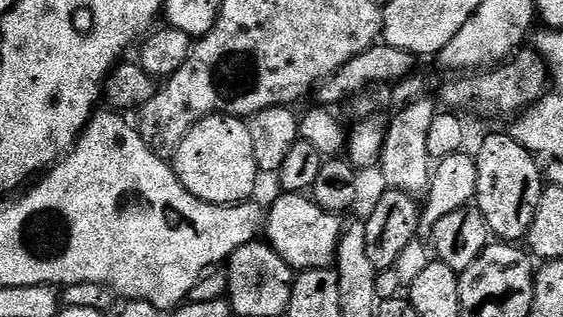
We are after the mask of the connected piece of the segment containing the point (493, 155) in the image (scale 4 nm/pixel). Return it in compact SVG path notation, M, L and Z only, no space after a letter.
M508 133L489 135L475 151L478 187L475 206L483 213L490 232L501 241L521 241L528 236L547 186L538 156L532 155Z

